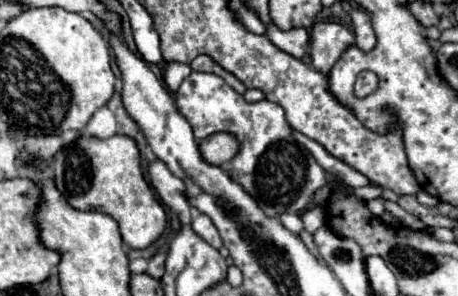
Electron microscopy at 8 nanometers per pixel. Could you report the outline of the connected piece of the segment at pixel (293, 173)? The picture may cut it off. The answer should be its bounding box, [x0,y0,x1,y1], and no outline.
[176,71,328,215]

